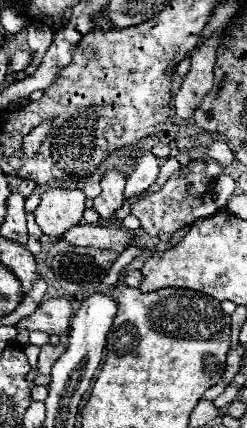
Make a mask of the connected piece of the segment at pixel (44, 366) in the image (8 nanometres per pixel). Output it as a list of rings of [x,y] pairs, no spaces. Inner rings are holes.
[[[59,343],[59,345],[43,345],[41,347],[41,353],[39,353],[39,381],[33,381],[35,385],[49,385],[49,373],[51,373],[51,367],[53,363],[63,355],[65,347]]]

